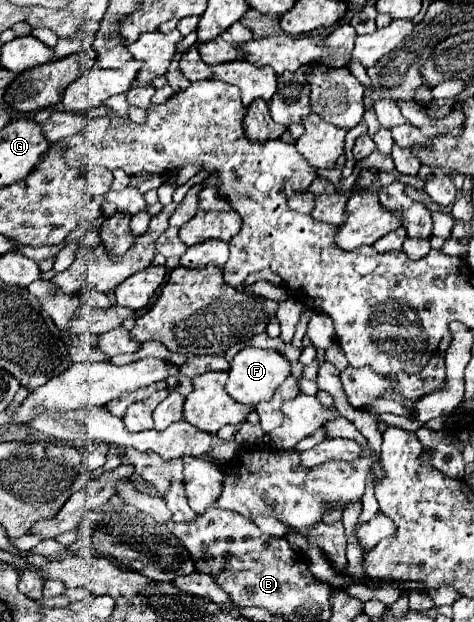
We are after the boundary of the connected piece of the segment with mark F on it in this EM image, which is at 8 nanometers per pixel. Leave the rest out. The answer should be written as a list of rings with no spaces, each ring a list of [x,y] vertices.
[[[242,348],[230,364],[230,378],[226,384],[226,392],[240,404],[258,404],[270,400],[288,374],[290,374],[290,364],[276,350]]]

